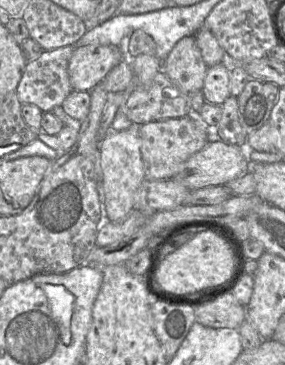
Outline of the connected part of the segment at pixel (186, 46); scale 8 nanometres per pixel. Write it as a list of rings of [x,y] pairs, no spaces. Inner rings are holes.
[[[194,36],[180,39],[162,62],[162,71],[185,94],[202,90],[207,69]]]

